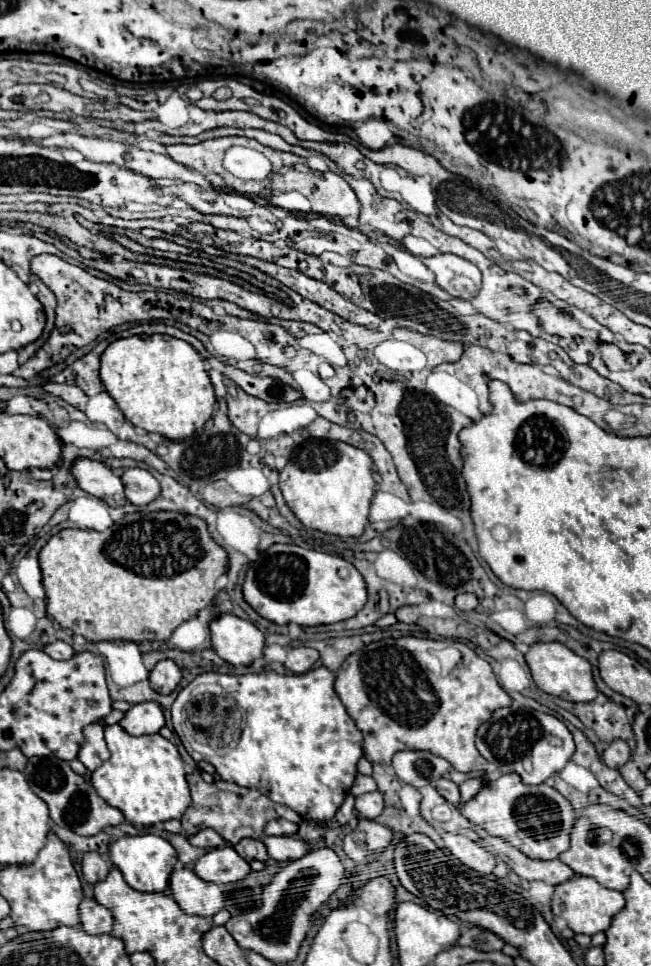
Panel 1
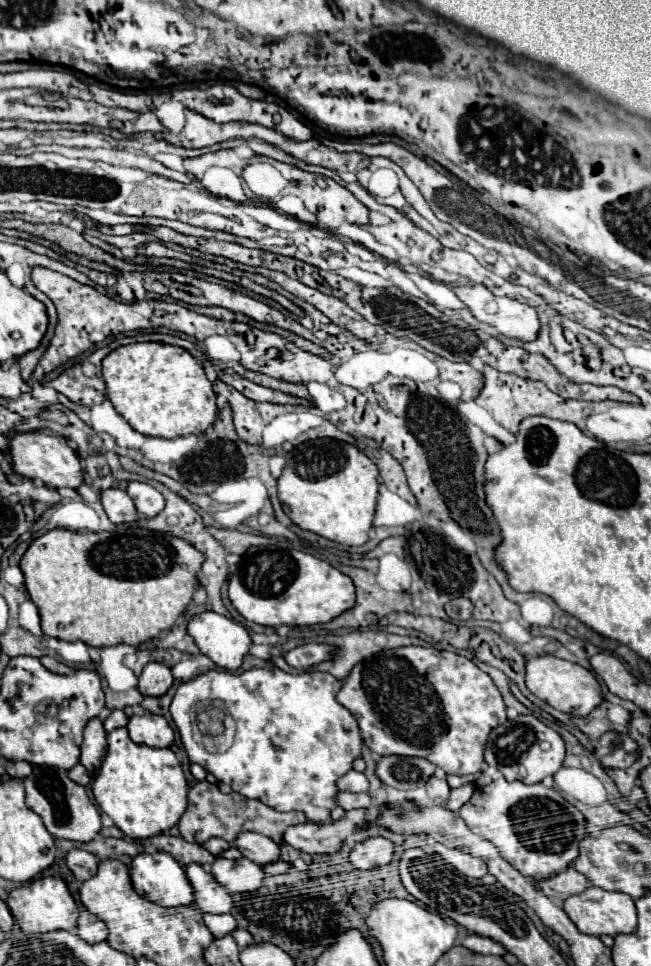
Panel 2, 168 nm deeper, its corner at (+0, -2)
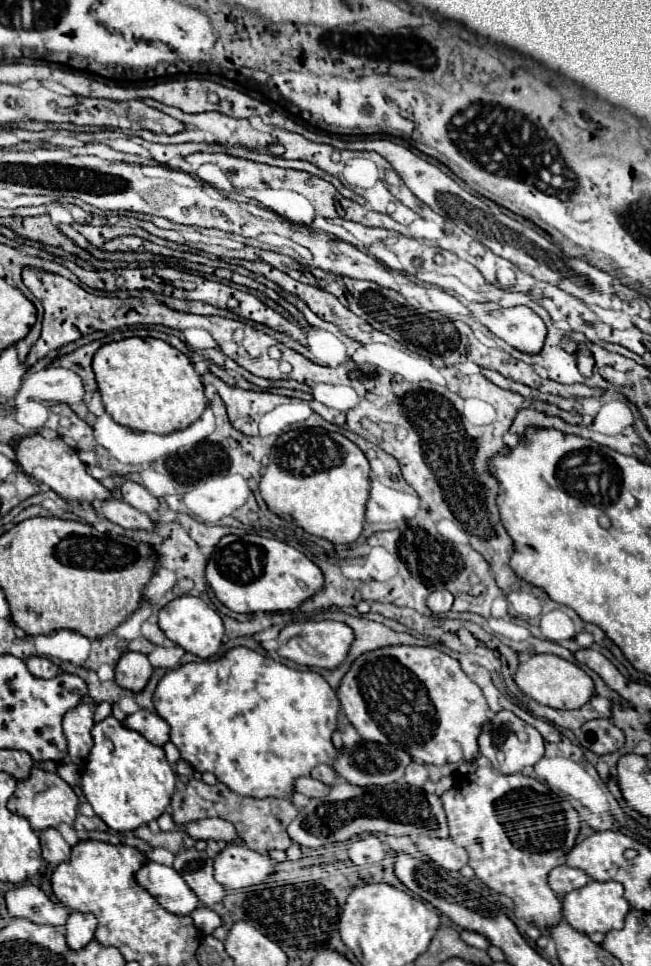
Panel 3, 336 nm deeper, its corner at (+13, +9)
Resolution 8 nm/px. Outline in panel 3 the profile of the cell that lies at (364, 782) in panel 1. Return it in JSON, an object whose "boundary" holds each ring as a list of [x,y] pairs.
{"boundary":[[[317,765],[313,771],[311,771],[311,777],[313,779],[319,779],[327,785],[333,785],[335,781],[339,781],[341,777],[335,773],[335,769],[331,769],[331,765]]]}

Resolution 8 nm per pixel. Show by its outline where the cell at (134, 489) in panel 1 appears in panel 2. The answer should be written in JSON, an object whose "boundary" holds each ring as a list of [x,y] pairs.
{"boundary":[[[130,482],[126,492],[134,500],[138,512],[148,516],[148,518],[152,518],[164,510],[164,496],[156,488],[152,488],[150,484]]]}

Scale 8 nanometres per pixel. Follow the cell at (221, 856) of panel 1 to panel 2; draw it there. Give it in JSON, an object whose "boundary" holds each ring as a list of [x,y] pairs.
{"boundary":[[[216,858],[210,872],[230,894],[254,892],[262,886],[262,880],[266,876],[264,868],[250,862],[248,858],[240,858],[240,860]]]}

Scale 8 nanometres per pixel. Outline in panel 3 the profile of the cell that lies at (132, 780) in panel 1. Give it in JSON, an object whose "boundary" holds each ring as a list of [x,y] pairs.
{"boundary":[[[115,717],[95,723],[93,749],[81,777],[81,789],[95,813],[115,831],[135,831],[165,813],[175,791],[175,771],[159,745],[149,743],[137,731],[123,727]]]}

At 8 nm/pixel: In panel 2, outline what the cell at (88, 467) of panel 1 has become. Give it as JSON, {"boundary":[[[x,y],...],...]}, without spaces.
{"boundary":[[[108,488],[102,492],[102,506],[104,506],[112,524],[140,520],[140,514],[138,514],[132,498],[118,488]]]}

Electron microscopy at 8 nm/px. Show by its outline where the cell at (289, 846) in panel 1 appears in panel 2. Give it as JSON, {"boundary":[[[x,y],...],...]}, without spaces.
{"boundary":[[[240,832],[234,838],[232,846],[238,848],[244,858],[248,858],[256,864],[262,864],[262,866],[280,860],[280,846],[256,832]]]}

